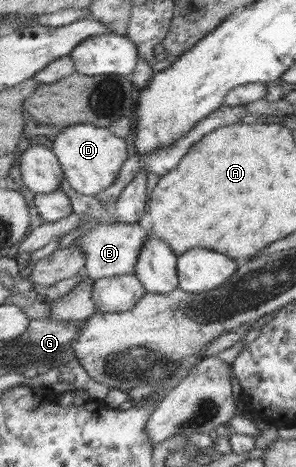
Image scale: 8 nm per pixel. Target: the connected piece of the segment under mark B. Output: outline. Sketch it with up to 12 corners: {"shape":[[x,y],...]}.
{"shape":[[119,220],[71,246],[91,279],[136,275],[149,224]]}

